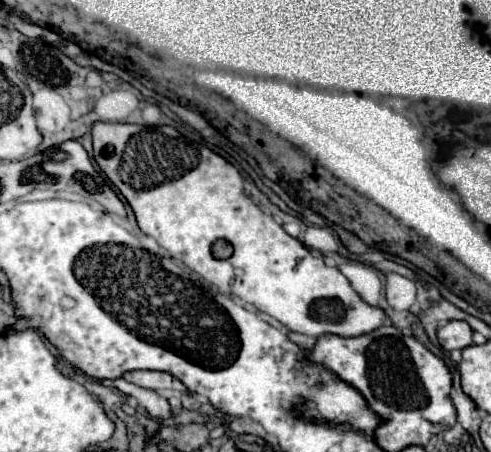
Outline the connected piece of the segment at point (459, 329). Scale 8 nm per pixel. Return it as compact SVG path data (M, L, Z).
M448 321L438 329L438 341L446 351L472 345L472 329L466 321Z

